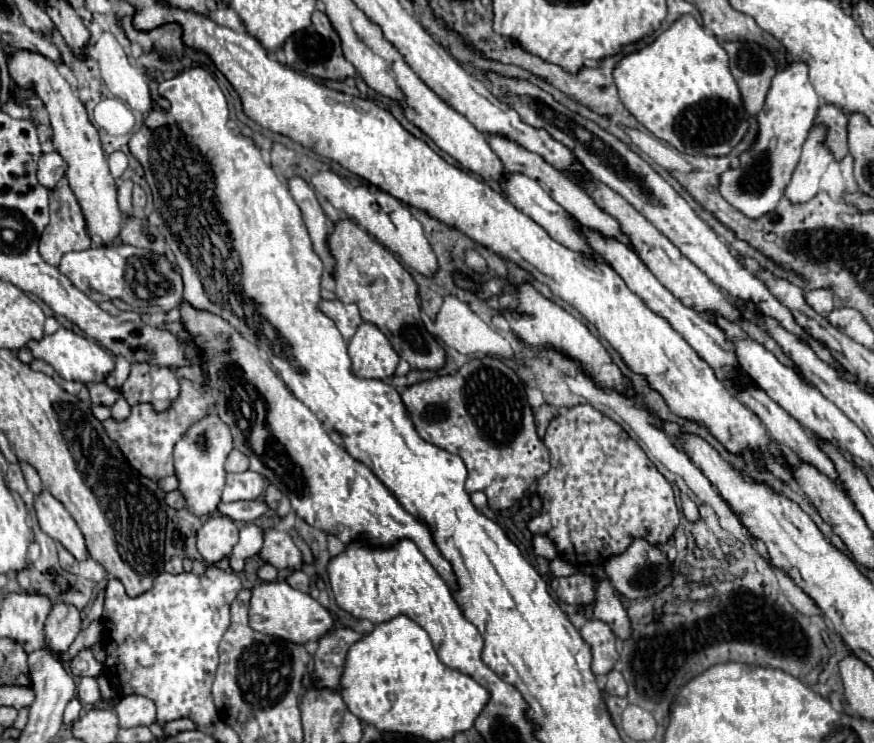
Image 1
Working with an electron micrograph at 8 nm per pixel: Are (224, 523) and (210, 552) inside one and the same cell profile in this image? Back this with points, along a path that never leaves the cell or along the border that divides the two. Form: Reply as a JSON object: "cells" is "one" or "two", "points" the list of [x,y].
{"cells":"one","points":[[207,550]]}

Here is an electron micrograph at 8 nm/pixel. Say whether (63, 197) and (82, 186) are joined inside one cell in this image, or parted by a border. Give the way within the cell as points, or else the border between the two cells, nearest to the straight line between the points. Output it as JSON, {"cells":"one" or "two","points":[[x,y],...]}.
{"cells":"two","points":[[66,176],[70,189],[72,189],[82,206],[86,225],[94,245]]}

